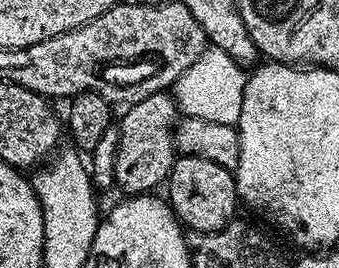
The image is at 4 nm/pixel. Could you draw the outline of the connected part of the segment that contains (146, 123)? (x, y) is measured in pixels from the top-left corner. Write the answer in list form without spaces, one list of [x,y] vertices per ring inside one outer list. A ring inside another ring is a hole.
[[[156,92],[142,102],[130,105],[122,120],[118,121],[120,130],[119,146],[116,148],[114,185],[125,191],[126,197],[144,196],[157,190],[169,179],[173,163],[177,157],[173,134],[179,118],[176,100],[170,93]]]

